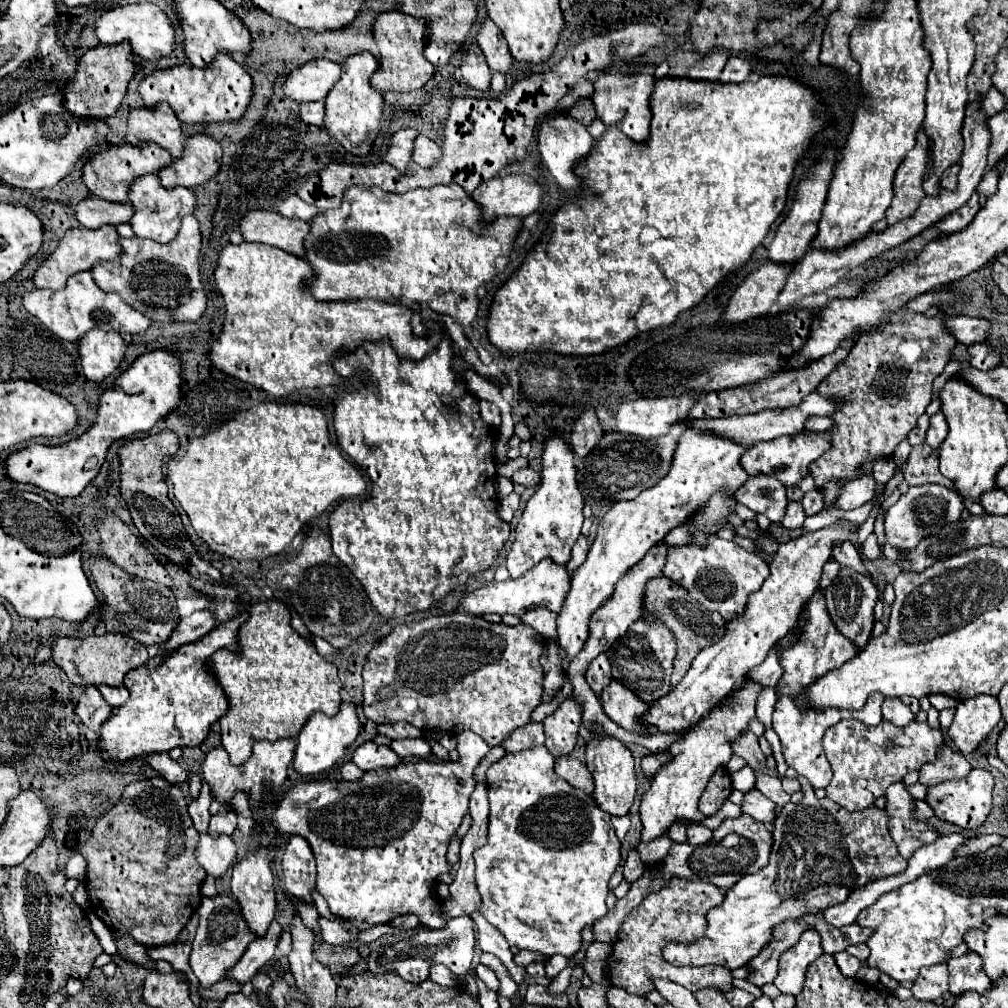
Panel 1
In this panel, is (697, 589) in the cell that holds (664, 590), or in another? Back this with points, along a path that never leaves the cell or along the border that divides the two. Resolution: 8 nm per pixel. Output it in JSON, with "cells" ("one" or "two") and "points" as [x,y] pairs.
{"cells":"two","points":[[663,575],[670,578],[681,589],[684,589],[688,596],[690,596],[691,601],[699,602],[708,610],[718,612],[724,618],[725,623]]}

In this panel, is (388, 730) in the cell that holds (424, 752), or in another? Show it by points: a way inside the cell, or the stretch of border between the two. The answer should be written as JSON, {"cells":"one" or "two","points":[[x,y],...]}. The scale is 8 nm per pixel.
{"cells":"two","points":[[391,740],[419,738],[425,736]]}

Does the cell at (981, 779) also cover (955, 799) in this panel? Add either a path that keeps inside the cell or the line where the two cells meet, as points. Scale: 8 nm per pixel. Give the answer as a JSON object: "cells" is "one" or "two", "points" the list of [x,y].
{"cells":"one","points":[[969,798]]}

